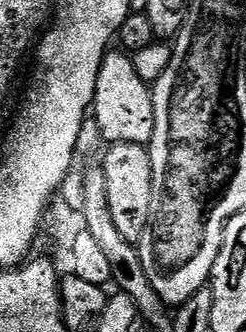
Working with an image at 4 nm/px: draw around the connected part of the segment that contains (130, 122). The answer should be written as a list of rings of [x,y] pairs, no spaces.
[[[122,50],[108,51],[97,76],[97,90],[93,105],[93,124],[108,145],[141,144],[150,145],[153,138],[152,89],[137,74],[134,59]]]

